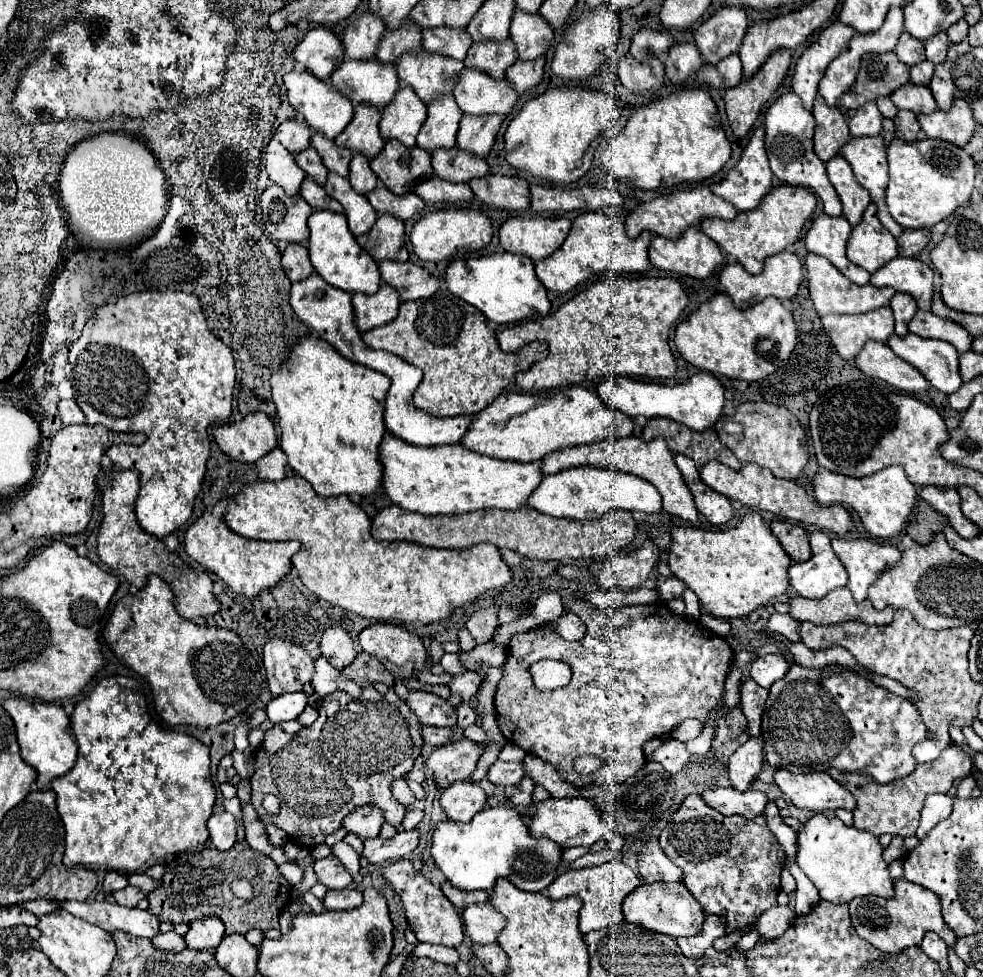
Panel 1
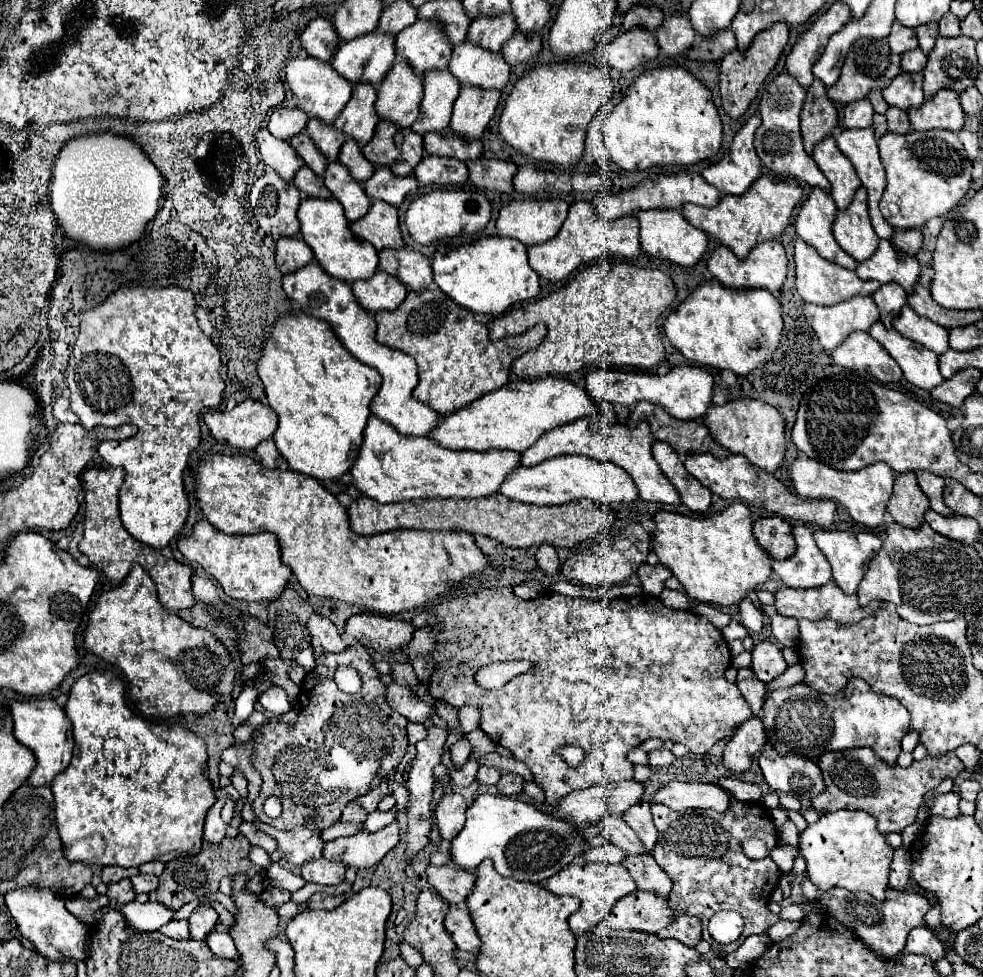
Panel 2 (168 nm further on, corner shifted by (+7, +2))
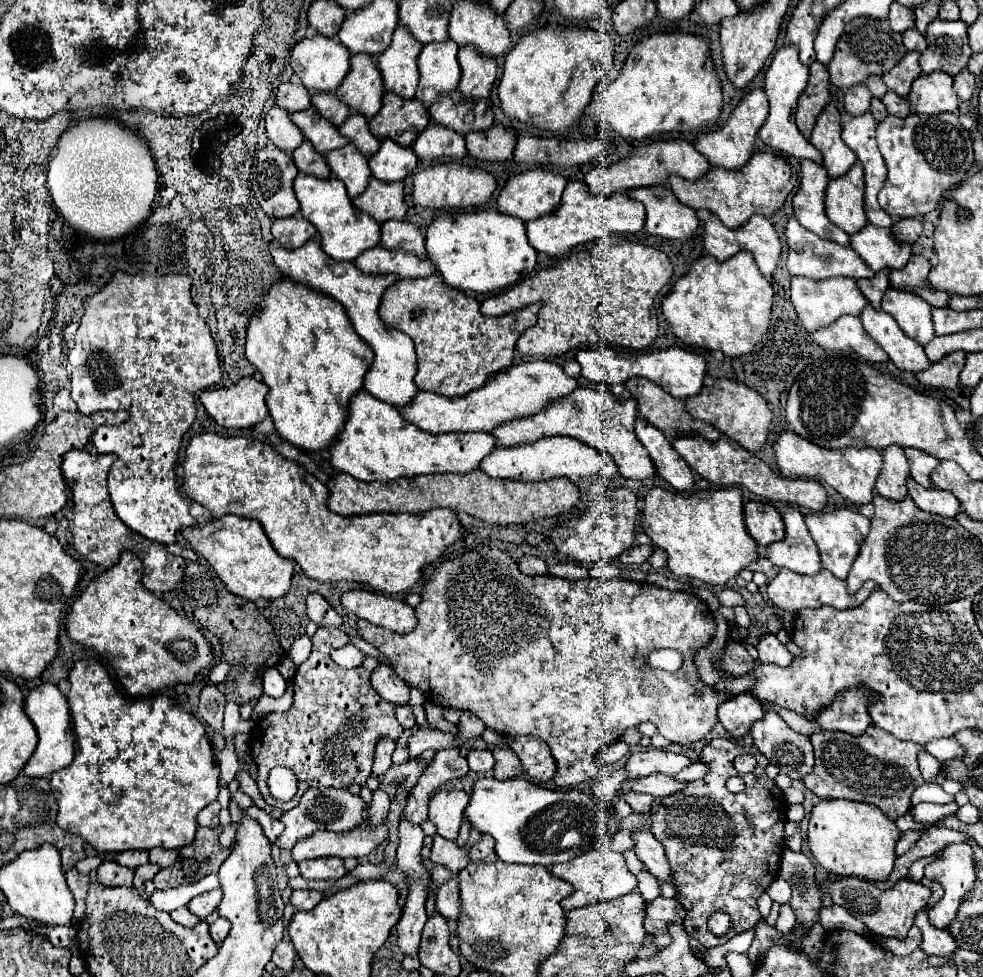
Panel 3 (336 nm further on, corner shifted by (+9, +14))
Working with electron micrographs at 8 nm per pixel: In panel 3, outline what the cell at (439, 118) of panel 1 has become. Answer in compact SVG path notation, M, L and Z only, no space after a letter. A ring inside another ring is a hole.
M452 40L426 44L418 56L420 84L416 90L416 100L426 108L434 104L442 94L456 90L460 82L460 64L456 60L458 46Z

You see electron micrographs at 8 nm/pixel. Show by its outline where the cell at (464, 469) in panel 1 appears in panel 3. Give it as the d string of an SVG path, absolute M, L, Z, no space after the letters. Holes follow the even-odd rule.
M360 390L350 400L350 418L330 448L330 464L362 482L392 482L422 474L468 474L496 448L496 440L486 432L430 434L408 422L394 406Z

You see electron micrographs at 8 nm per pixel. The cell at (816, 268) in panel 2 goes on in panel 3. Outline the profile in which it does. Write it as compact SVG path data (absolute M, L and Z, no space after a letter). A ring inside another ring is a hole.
M790 218L786 224L786 240L788 240L788 272L792 276L804 276L810 280L826 280L834 276L846 276L846 278L870 278L874 272L864 264L864 260L850 248L850 246L840 246L836 242L824 240L816 236L814 232L806 230L800 226L796 218Z

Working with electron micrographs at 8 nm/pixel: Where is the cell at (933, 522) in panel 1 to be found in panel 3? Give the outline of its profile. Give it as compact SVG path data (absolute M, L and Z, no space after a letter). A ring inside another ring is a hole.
M888 446L884 452L884 468L876 480L876 492L890 500L904 500L908 494L906 480L910 478L908 460L900 446Z

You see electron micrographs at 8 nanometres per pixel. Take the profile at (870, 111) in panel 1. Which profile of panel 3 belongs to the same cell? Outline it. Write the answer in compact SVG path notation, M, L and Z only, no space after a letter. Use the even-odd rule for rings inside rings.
M858 84L846 92L844 108L850 116L860 116L860 114L866 114L866 110L870 108L870 100L872 100L870 90L864 84Z

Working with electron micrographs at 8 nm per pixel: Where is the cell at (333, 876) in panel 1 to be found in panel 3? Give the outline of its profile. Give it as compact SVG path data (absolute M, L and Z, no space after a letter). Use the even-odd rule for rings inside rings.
M314 858L314 860L302 860L300 874L310 880L336 880L346 874L344 862L340 858Z

